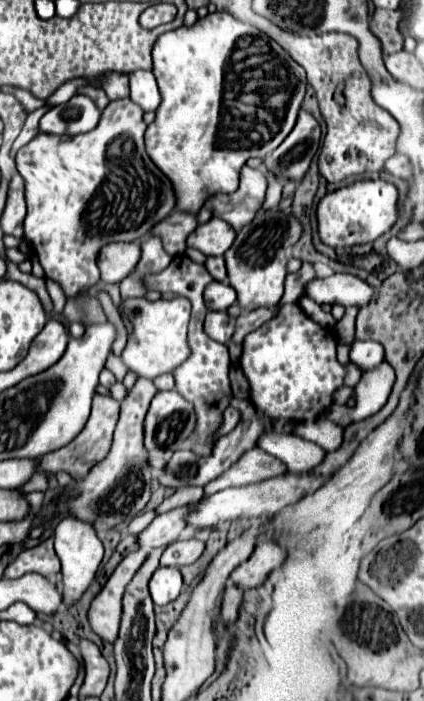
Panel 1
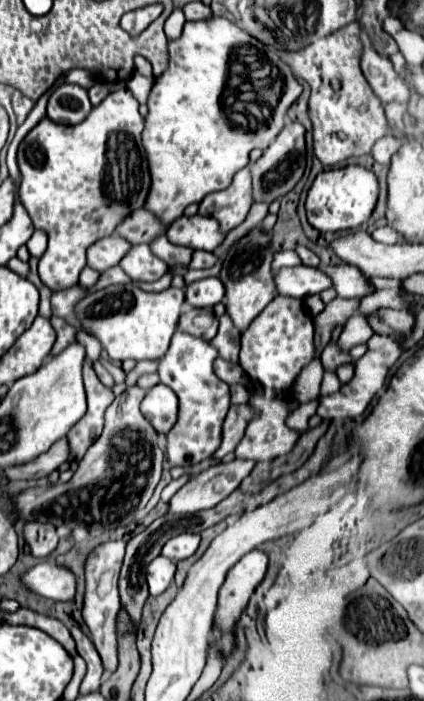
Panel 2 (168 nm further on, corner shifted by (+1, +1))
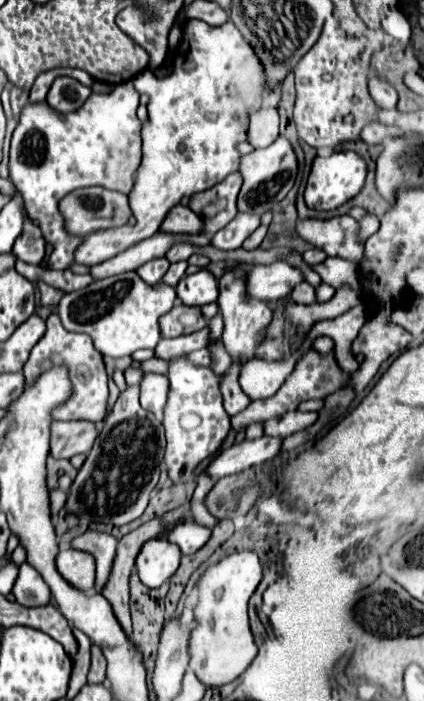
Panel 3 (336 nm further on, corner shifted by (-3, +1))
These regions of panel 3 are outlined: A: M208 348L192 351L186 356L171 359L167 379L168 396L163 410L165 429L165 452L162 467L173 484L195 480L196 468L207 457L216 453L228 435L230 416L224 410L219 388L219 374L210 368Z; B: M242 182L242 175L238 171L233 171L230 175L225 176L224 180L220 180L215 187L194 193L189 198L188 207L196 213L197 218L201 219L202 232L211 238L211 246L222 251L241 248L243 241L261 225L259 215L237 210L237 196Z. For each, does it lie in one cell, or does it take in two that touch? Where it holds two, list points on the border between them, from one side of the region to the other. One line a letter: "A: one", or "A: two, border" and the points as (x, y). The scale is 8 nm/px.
A: two, border (185, 356), (194, 364), (208, 366)
B: two, border (238, 211), (225, 225), (211, 238)

